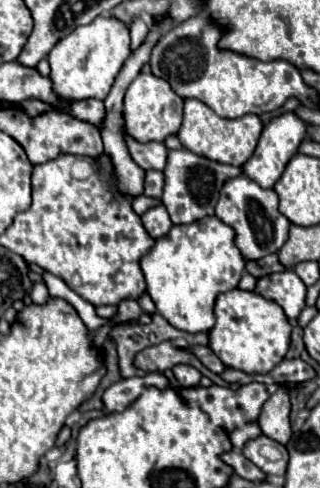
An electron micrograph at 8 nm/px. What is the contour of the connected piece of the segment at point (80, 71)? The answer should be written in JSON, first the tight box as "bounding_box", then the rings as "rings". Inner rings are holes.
{"bounding_box":[49,17,131,101],"rings":[[[97,17],[95,21],[81,25],[67,37],[63,37],[49,53],[53,91],[69,101],[83,99],[105,99],[119,69],[131,55],[129,49],[129,27],[113,17]]]}

